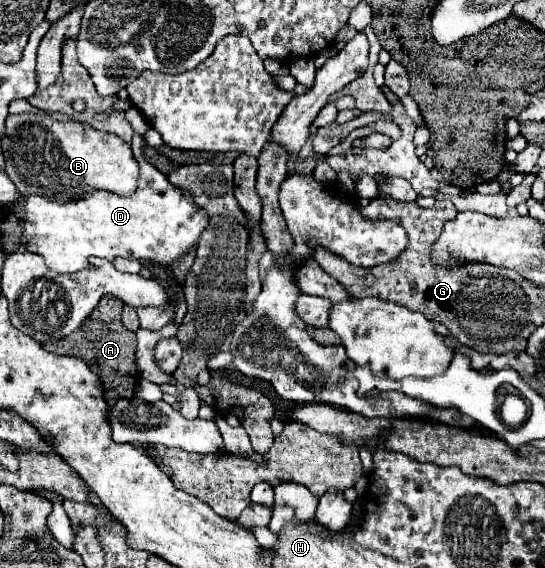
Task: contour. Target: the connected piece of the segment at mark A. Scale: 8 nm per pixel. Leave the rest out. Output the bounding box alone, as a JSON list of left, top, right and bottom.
[43,296,137,404]

